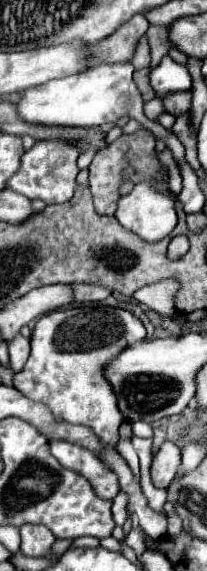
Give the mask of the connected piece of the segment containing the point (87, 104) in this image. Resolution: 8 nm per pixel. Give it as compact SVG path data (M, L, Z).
M100 64L82 74L72 74L66 78L56 78L40 86L32 86L24 90L22 100L16 104L20 118L32 124L44 126L100 126L100 124L116 124L122 118L136 118L144 124L156 138L162 138L166 146L172 150L174 158L184 162L184 146L182 142L160 124L148 120L142 110L142 96L132 80L134 66L126 64Z

